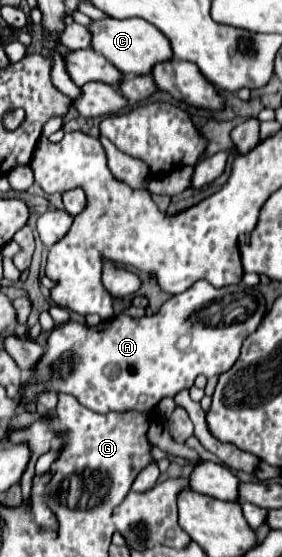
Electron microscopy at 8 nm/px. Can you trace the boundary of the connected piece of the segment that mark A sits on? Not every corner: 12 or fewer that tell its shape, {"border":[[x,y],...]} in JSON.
{"border":[[198,280],[52,330],[20,400],[150,412],[234,366],[266,298]]}

